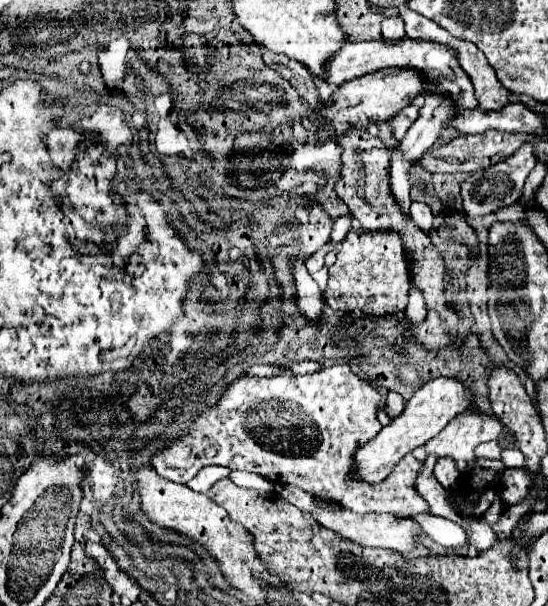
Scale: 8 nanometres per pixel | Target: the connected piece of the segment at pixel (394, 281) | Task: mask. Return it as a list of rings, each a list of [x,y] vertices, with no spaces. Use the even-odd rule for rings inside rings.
[[[353,228],[347,232],[337,252],[335,264],[329,266],[329,280],[323,292],[325,304],[341,314],[361,312],[365,318],[397,314],[407,306],[409,264],[401,236],[395,232],[363,232]]]

